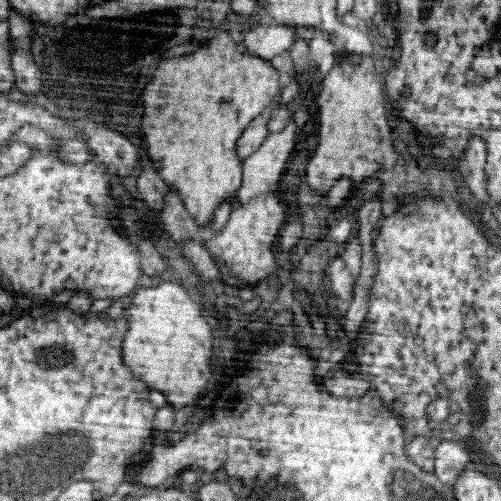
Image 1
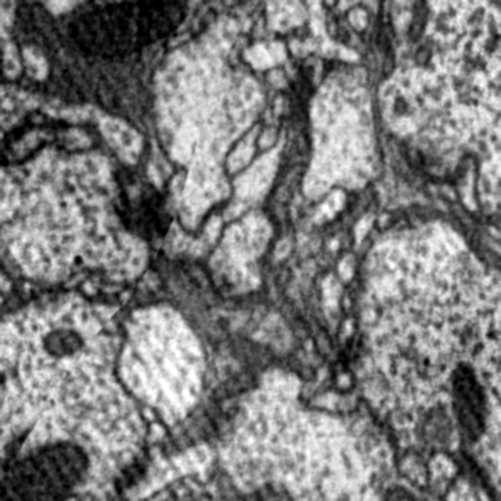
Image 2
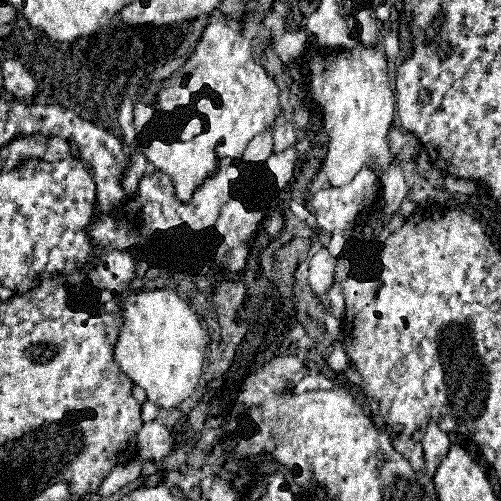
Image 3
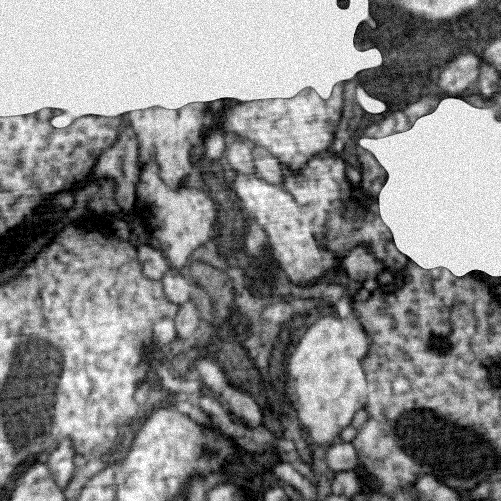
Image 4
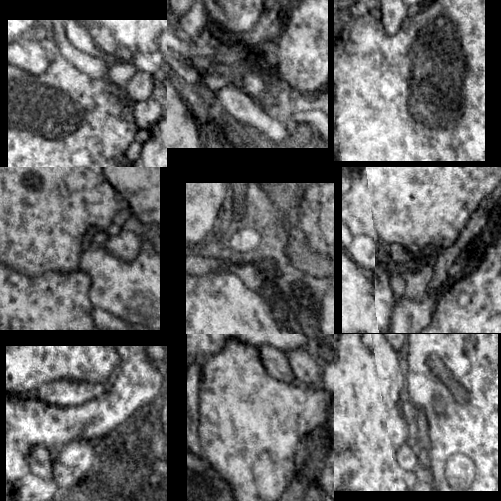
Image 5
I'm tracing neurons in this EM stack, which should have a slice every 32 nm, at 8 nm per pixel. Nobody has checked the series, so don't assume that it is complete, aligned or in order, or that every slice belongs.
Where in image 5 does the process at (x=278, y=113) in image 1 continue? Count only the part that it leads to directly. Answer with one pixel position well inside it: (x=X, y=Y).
(x=304, y=368)

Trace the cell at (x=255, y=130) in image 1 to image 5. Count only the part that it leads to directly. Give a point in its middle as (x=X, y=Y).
(x=275, y=363)

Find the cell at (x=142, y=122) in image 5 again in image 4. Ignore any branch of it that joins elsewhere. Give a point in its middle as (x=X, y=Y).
(x=342, y=457)

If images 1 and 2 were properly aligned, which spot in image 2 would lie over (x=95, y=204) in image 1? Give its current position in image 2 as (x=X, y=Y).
(x=103, y=190)

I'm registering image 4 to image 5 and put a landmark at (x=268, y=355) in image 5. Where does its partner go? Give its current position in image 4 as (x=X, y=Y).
(x=276, y=179)

